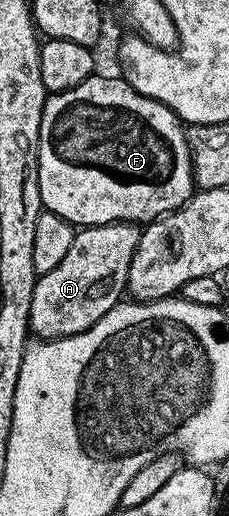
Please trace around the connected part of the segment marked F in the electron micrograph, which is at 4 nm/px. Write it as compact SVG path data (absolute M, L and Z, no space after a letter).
M94 73L87 81L75 85L75 89L67 89L50 94L45 101L43 109L43 125L39 125L39 193L41 194L41 205L44 210L63 217L68 223L82 227L98 227L108 223L135 223L148 225L155 219L167 215L171 211L177 211L195 193L193 182L193 153L189 149L186 128L177 118L170 107L155 101L151 97L143 97L131 89L124 79L114 77L108 79L105 75Z

